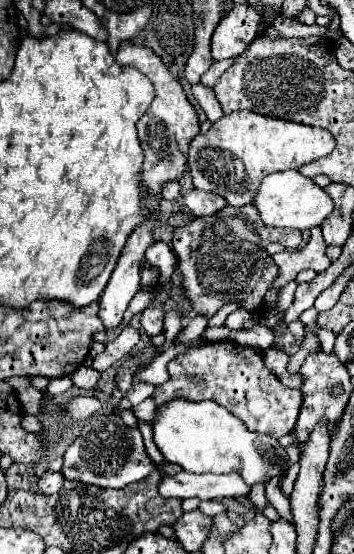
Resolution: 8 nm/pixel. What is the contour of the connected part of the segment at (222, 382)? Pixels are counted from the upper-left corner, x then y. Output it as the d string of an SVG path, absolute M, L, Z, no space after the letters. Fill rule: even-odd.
M236 342L206 344L168 362L168 374L170 380L156 386L152 394L156 404L164 404L176 396L184 396L188 400L216 400L220 406L240 418L248 430L270 434L274 438L286 436L296 424L302 392L290 390L278 382L278 378L264 366L260 350L246 348ZM192 376L200 378L200 382L194 384L190 380Z

